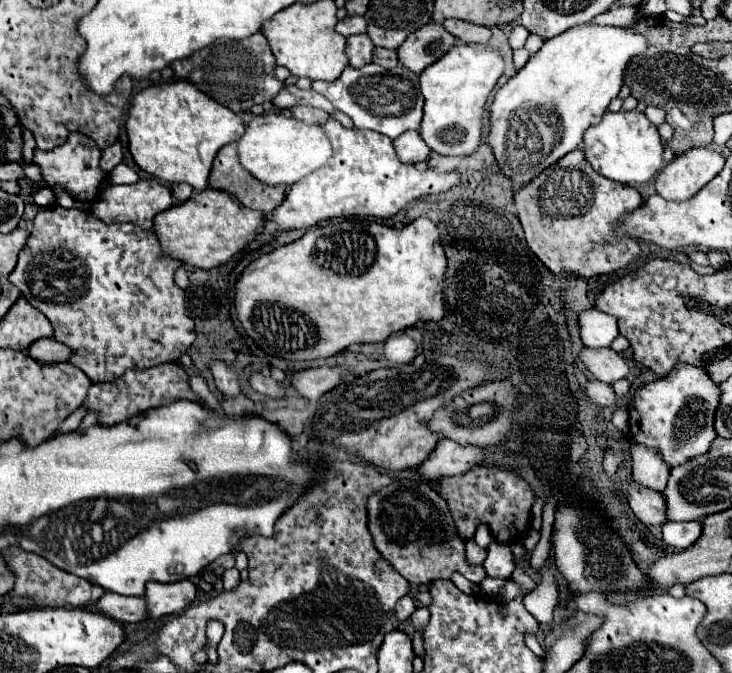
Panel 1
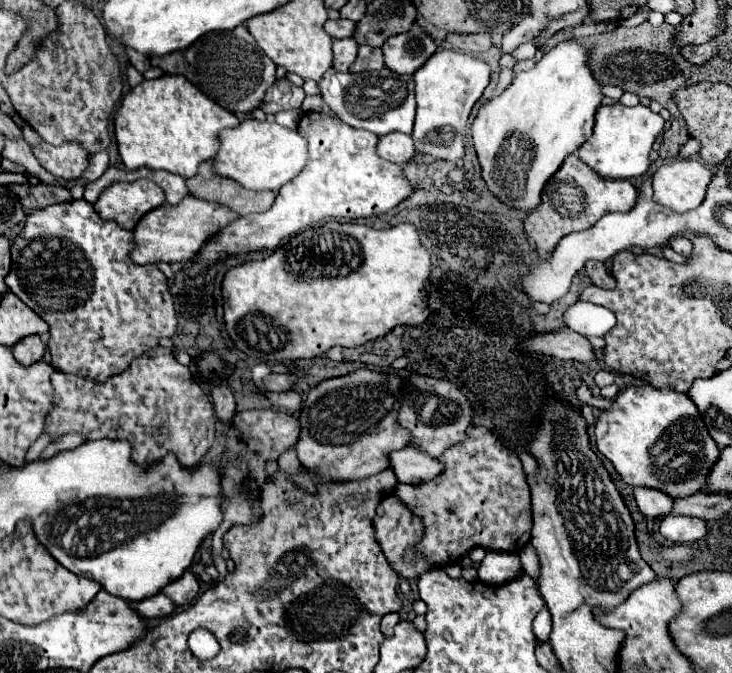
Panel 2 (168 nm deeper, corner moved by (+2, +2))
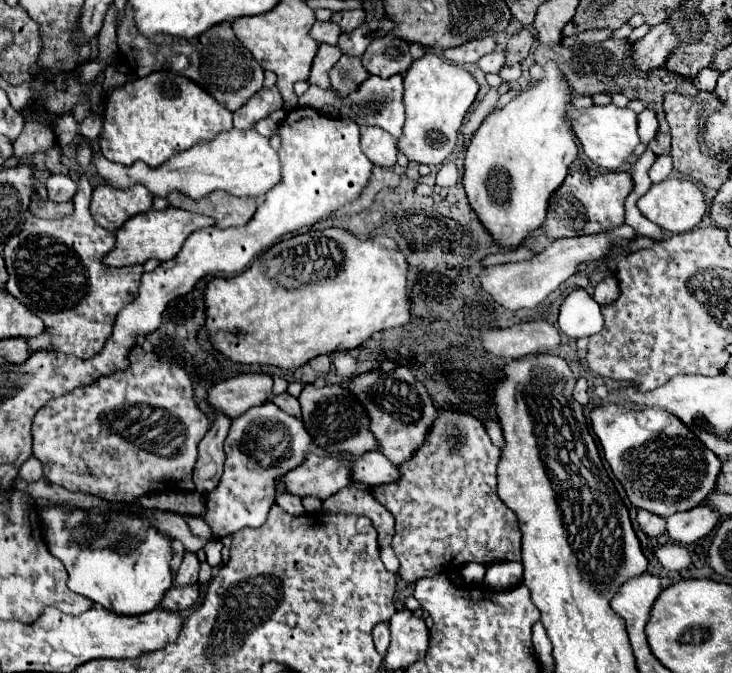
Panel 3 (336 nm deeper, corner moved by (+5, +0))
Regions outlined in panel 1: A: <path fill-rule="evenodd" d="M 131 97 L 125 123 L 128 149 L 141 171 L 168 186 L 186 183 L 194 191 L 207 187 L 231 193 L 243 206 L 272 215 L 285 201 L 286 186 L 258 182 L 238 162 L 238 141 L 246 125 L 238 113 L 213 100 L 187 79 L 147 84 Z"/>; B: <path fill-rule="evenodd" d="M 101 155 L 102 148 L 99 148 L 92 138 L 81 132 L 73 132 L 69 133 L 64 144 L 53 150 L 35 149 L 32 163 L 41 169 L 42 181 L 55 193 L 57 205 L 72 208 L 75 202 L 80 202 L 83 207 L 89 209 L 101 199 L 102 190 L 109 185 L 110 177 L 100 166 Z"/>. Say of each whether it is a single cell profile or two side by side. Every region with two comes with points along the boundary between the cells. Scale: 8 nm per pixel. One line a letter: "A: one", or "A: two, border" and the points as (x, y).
A: two, border (237, 141), (227, 143), (214, 157), (209, 170), (209, 186)
B: two, border (51, 187), (58, 185), (75, 201)

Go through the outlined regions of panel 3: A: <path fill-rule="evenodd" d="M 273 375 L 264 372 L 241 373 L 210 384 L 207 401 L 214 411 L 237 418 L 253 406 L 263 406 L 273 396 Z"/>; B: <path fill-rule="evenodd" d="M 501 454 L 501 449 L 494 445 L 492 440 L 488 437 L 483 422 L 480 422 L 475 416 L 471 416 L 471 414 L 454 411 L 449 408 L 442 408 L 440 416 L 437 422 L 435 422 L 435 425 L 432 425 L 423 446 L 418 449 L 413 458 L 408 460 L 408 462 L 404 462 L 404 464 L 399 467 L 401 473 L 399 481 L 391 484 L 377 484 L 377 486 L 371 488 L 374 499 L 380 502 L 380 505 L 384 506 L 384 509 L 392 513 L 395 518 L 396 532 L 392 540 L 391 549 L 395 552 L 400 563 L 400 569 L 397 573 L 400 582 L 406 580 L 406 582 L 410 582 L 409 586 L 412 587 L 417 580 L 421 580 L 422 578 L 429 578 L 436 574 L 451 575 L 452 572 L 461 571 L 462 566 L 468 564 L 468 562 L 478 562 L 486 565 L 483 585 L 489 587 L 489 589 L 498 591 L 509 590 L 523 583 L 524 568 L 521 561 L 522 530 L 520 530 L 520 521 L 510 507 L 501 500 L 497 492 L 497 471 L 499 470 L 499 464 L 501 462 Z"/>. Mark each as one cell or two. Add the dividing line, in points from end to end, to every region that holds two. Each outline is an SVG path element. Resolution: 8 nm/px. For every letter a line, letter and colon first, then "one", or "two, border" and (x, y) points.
A: one
B: two, border (520, 561), (499, 560), (489, 562), (486, 565)

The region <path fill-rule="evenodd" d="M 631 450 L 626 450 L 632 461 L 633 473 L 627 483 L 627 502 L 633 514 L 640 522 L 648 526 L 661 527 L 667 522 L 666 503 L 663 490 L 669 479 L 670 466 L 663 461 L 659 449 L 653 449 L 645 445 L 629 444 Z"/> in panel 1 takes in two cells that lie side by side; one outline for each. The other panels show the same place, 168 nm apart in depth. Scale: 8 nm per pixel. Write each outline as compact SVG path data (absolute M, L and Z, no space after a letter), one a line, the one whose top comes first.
M629 444L626 450L632 461L632 477L640 486L663 493L669 479L670 466L663 461L659 449Z
M629 478L627 483L627 502L640 522L648 526L661 527L667 522L665 497L653 489L640 486Z

